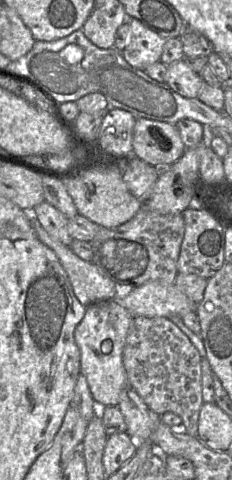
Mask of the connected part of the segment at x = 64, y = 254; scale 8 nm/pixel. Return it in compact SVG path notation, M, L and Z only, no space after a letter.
M34 209L28 213L28 219L38 239L56 254L70 280L74 295L83 306L113 300L116 284L112 280L101 275L96 265L80 259L69 247L52 238L37 220Z

